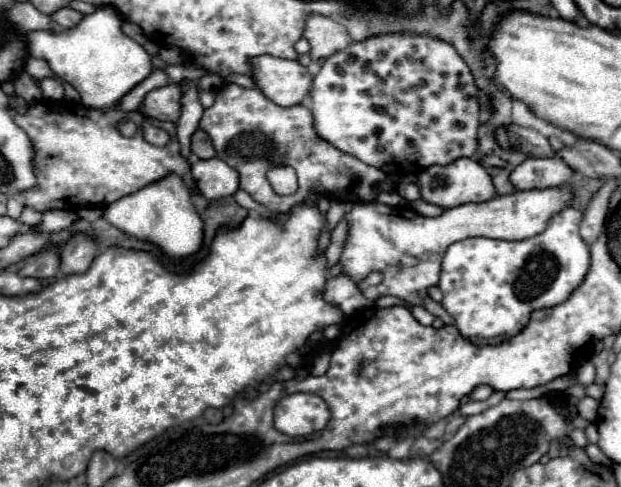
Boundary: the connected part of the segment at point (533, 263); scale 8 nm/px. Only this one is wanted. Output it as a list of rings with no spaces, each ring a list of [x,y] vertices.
[[[569,207],[555,215],[547,229],[525,241],[497,241],[485,237],[473,237],[453,243],[441,267],[439,289],[443,293],[443,309],[455,319],[455,327],[465,339],[493,339],[493,337],[515,337],[529,323],[529,317],[535,309],[545,309],[563,303],[583,281],[589,269],[589,247],[579,235],[579,223],[583,213]]]

